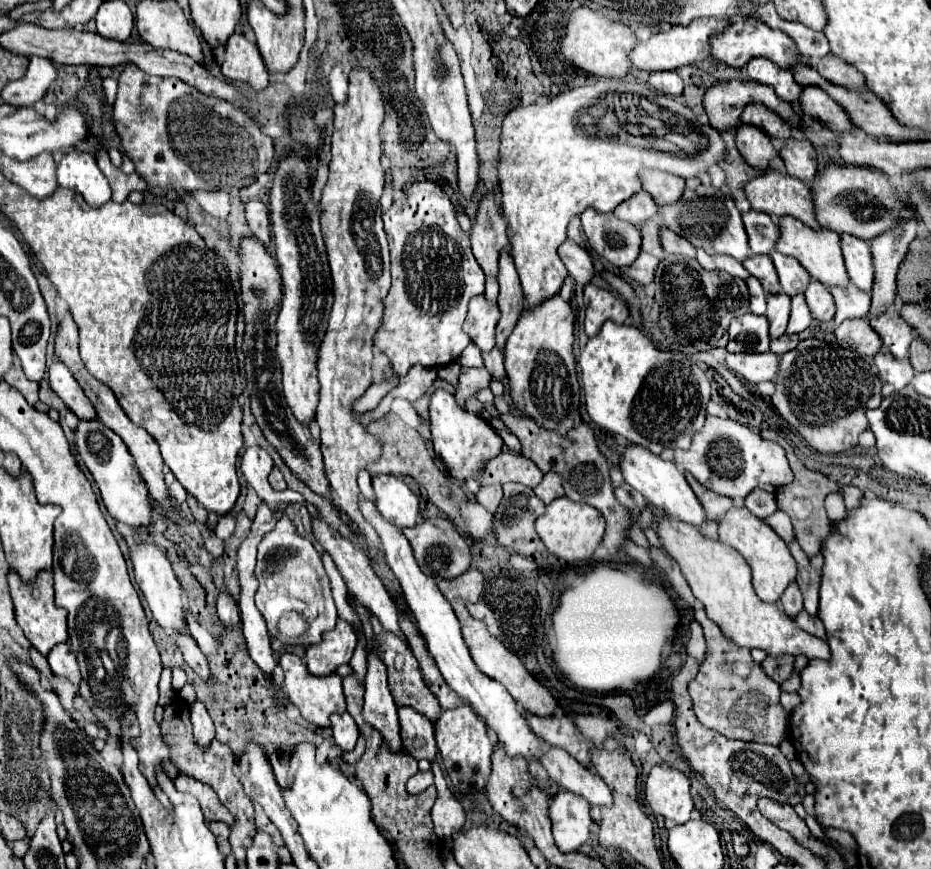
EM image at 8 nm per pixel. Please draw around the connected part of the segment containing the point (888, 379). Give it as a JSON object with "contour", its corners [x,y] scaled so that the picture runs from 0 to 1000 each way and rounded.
{"contour":[[[943,404],[939,409],[939,418],[943,422],[945,436],[950,441],[960,443],[962,450],[967,450],[969,445],[977,443],[982,425],[980,425],[980,420],[977,420],[975,413],[965,413],[956,404]]]}

